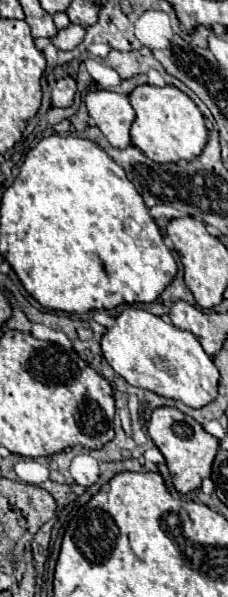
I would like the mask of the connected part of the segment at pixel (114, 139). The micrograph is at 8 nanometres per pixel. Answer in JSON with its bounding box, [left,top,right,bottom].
[86,90,134,148]

